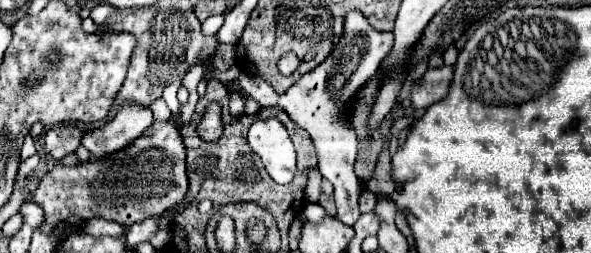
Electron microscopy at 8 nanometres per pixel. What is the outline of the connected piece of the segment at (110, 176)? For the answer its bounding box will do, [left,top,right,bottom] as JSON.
[34,122,188,232]

